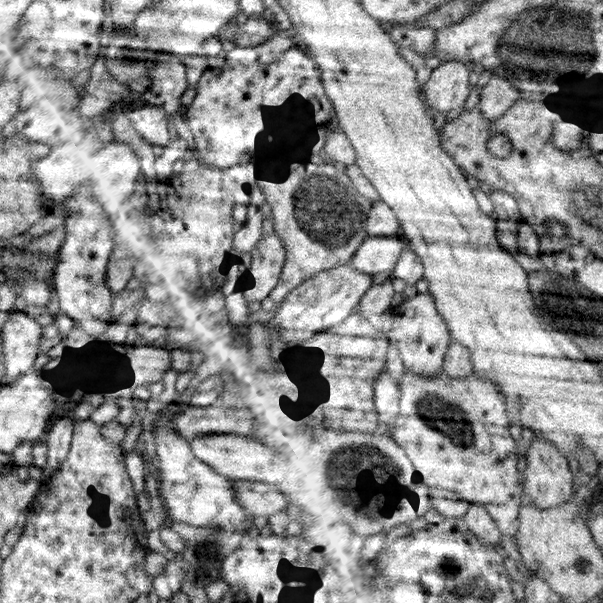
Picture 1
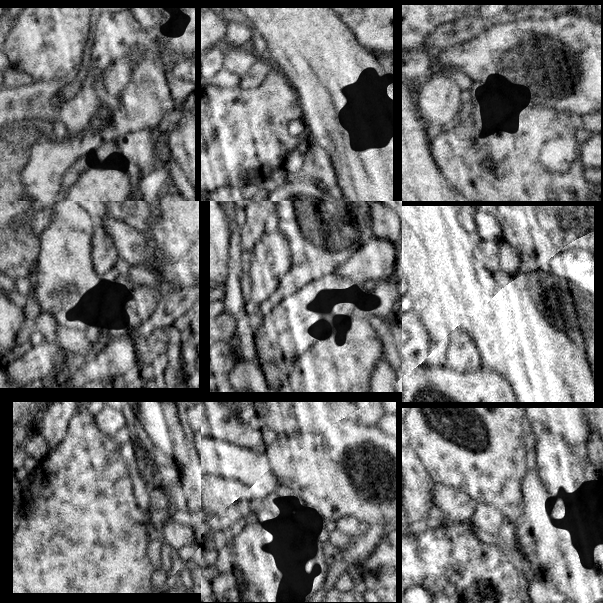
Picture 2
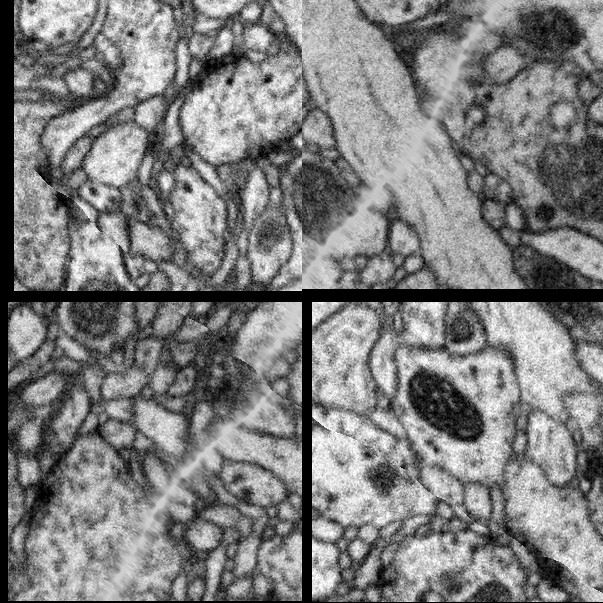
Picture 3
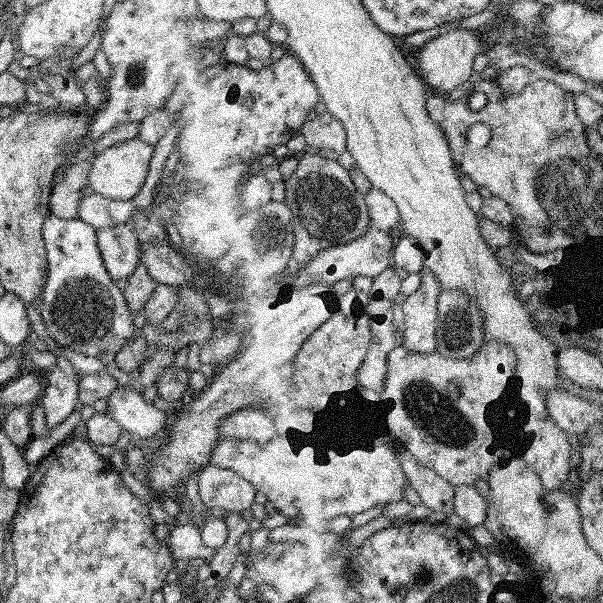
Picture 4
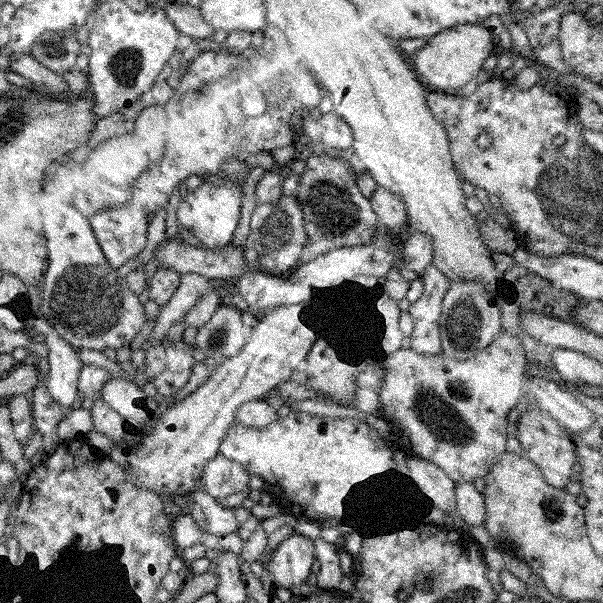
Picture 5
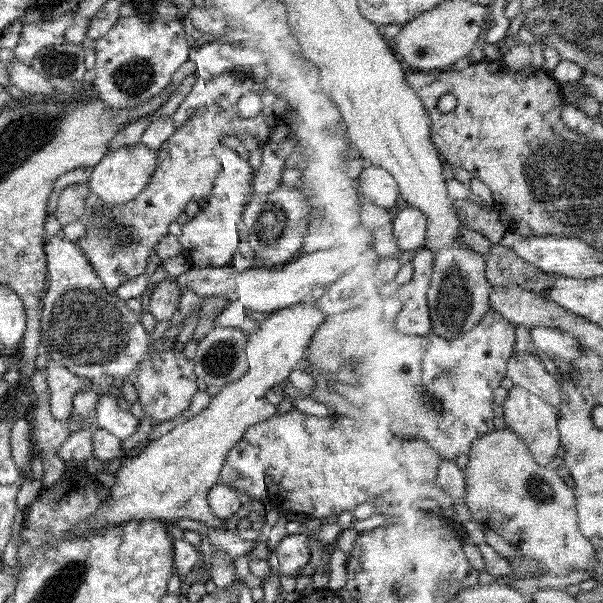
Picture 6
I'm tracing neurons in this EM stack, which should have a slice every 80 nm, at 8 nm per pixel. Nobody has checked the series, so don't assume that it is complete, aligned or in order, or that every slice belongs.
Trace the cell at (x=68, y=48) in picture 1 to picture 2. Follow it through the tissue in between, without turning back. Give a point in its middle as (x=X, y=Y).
(x=49, y=41)

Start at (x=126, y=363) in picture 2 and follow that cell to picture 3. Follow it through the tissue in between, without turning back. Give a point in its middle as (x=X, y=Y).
(x=115, y=386)

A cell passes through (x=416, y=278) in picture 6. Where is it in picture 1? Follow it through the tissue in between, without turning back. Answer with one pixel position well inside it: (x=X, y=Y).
(x=419, y=333)

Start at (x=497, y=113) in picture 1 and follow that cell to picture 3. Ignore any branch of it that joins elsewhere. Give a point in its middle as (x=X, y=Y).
(x=501, y=67)

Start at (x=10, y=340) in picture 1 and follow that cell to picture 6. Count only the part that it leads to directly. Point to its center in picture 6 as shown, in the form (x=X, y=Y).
(x=8, y=313)

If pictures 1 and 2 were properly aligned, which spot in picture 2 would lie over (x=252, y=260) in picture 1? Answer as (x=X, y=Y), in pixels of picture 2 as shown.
(x=255, y=265)

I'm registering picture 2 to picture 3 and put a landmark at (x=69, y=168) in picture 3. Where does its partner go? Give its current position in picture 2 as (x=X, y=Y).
(x=55, y=197)

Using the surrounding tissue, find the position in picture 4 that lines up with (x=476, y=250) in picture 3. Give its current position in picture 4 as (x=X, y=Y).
(x=481, y=270)

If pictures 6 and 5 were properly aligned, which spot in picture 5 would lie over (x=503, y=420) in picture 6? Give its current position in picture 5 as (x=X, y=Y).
(x=513, y=437)

